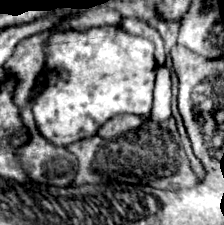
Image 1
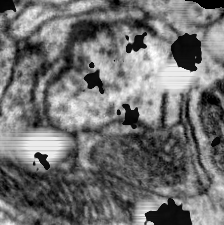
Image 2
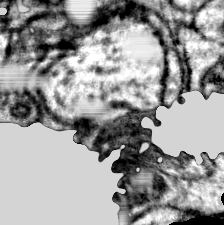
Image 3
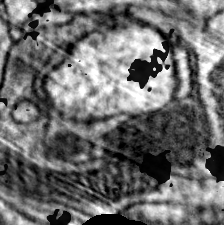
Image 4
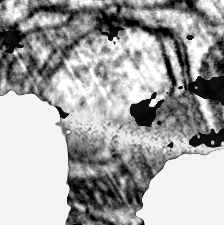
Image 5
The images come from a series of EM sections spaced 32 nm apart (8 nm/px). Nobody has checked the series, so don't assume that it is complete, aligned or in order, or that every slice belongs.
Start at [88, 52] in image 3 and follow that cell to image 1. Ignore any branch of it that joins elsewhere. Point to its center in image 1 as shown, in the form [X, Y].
[92, 74]

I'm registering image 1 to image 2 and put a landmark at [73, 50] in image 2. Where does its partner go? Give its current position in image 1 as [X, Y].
[52, 63]

